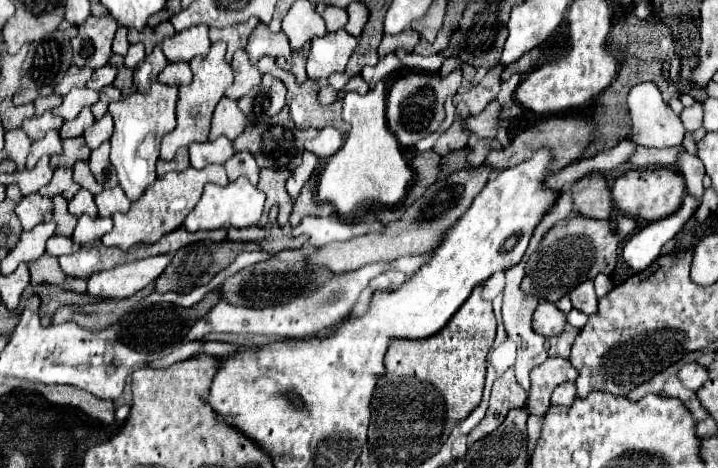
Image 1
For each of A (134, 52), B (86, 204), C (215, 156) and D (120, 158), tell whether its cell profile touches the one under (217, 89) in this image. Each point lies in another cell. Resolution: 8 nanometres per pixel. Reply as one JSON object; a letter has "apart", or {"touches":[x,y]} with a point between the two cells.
{"A":"apart","B":"apart","C":{"touches":[198,142]},"D":{"touches":[175,125]}}

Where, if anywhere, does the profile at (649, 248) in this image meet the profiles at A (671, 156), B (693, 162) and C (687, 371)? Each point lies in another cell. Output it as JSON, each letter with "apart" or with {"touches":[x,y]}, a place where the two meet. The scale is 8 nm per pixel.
{"A":"apart","B":{"touches":[694,196]},"C":"apart"}

